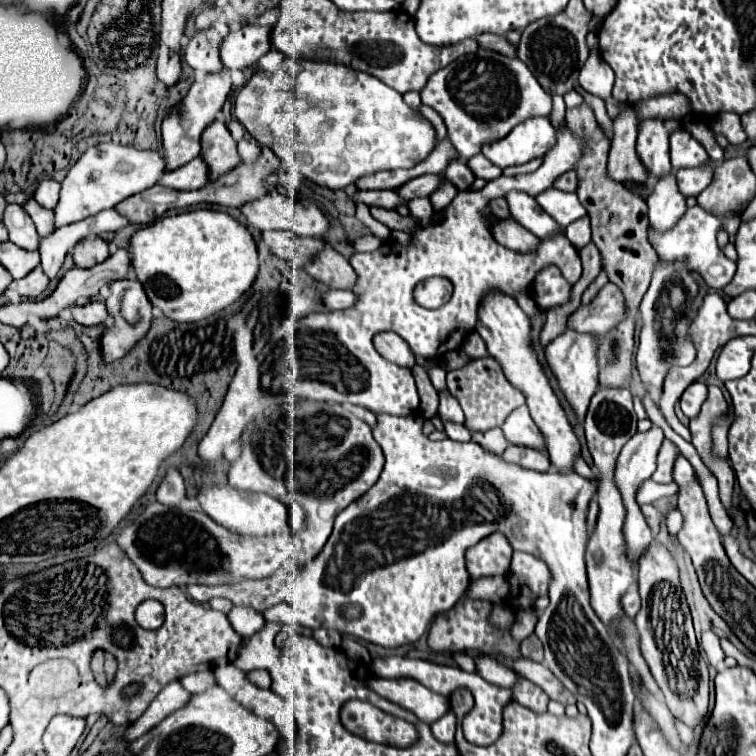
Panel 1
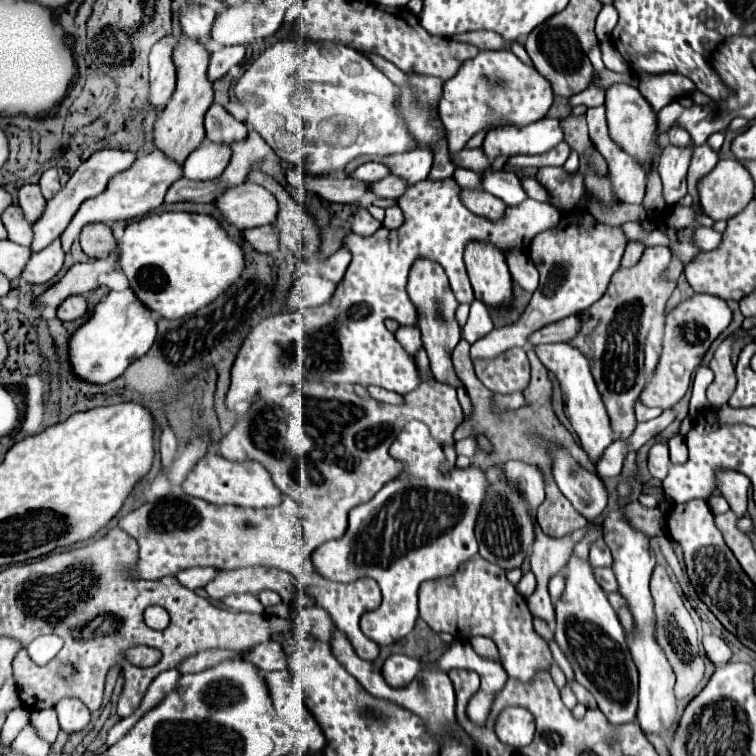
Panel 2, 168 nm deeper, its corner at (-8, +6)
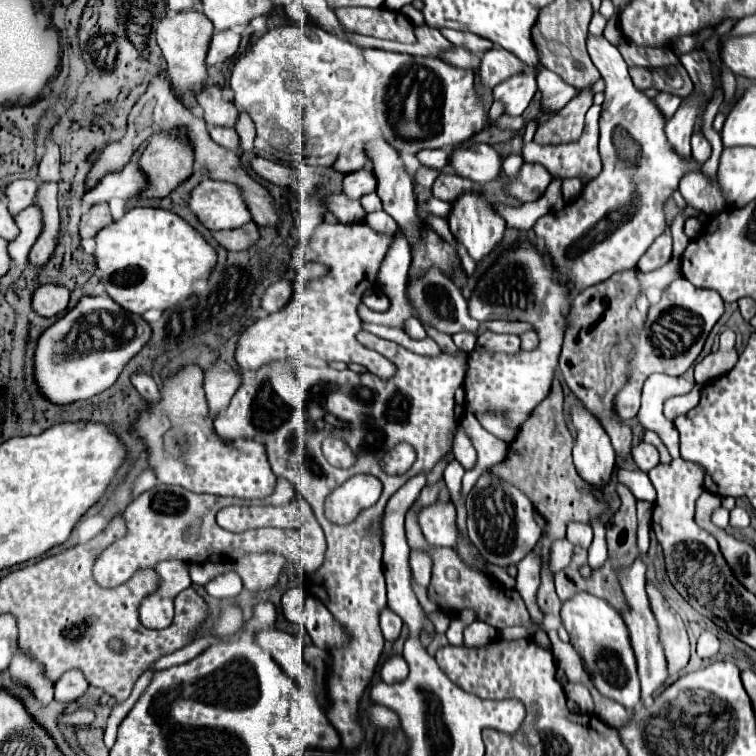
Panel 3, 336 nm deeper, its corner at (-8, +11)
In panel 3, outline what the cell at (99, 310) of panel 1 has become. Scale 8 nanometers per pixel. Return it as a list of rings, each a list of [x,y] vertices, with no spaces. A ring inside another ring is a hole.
[[[41,286],[33,294],[33,310],[39,316],[57,316],[67,310],[71,292],[63,286]]]

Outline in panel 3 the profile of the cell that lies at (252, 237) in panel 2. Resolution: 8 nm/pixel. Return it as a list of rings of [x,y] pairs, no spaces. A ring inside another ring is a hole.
[[[249,222],[237,230],[217,230],[217,232],[213,232],[213,236],[227,250],[245,250],[245,248],[251,248],[253,244],[257,244],[259,226],[255,222]]]

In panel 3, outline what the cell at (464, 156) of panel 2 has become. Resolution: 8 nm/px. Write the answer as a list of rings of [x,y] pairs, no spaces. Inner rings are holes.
[[[421,150],[417,152],[417,158],[423,166],[445,170],[451,162],[451,152],[449,150]]]

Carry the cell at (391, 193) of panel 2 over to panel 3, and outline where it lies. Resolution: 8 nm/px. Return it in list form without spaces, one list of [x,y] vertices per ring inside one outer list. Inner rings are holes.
[[[369,168],[351,172],[343,180],[343,194],[347,194],[349,198],[355,198],[355,200],[359,200],[363,194],[371,194],[375,190],[377,190],[377,180]]]

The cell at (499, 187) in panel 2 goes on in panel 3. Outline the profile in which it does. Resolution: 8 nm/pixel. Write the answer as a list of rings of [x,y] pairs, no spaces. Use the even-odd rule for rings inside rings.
[[[475,144],[471,148],[455,148],[451,152],[451,166],[463,178],[477,184],[487,184],[501,178],[503,160],[499,152],[489,144]]]

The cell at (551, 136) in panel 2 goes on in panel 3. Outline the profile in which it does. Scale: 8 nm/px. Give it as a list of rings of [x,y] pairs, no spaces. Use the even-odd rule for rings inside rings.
[[[533,72],[511,76],[493,88],[493,98],[503,104],[503,112],[509,116],[521,116],[523,106],[531,102],[537,92]]]

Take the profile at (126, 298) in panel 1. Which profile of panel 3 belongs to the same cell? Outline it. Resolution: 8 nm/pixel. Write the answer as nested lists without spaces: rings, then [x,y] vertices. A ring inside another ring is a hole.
[[[85,296],[41,334],[35,352],[35,380],[43,396],[55,404],[87,400],[107,390],[149,338],[151,326],[139,314],[125,312],[109,296]]]

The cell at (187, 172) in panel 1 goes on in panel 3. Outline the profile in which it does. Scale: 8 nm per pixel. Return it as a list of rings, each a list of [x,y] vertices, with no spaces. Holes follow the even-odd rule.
[[[209,128],[209,136],[215,144],[237,152],[239,150],[239,136],[235,128]]]

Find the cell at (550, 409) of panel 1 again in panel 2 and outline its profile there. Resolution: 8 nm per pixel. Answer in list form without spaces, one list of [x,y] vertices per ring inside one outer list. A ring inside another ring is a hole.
[[[485,241],[465,245],[465,267],[475,297],[489,307],[505,307],[511,301],[511,273],[505,253]]]

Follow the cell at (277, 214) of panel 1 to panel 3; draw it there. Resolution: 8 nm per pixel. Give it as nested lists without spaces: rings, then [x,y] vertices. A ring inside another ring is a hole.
[[[203,180],[189,198],[191,210],[209,230],[241,228],[251,222],[251,212],[237,184],[221,180]]]

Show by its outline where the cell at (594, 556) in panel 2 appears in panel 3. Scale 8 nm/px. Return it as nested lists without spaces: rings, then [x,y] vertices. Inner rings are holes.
[[[571,522],[567,528],[567,540],[575,546],[581,548],[589,548],[593,542],[593,530],[589,528],[589,524],[579,524],[579,522]]]

